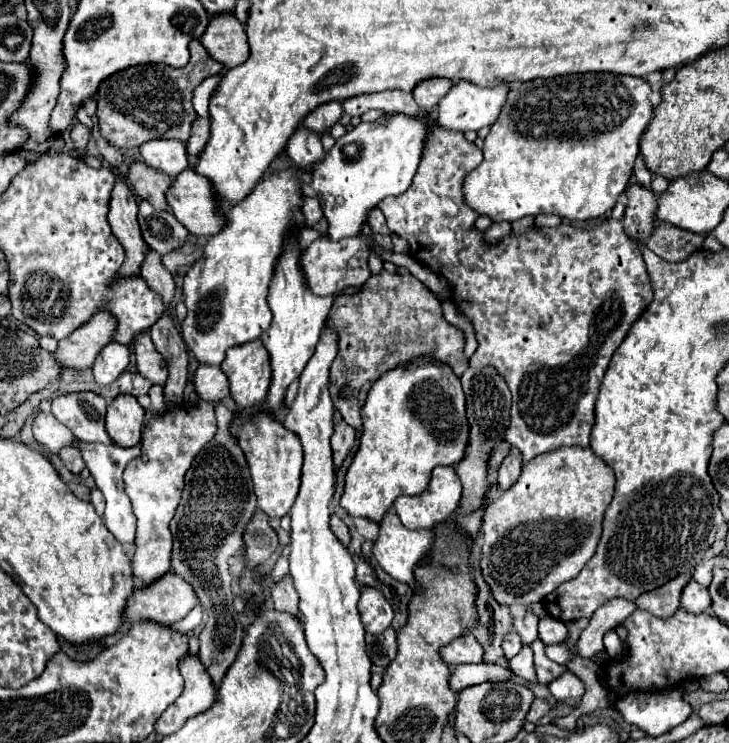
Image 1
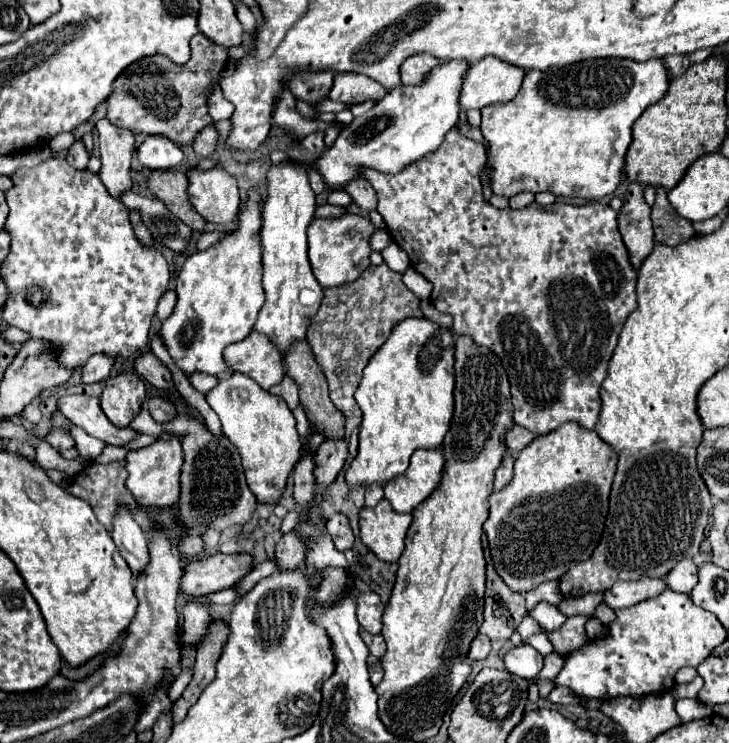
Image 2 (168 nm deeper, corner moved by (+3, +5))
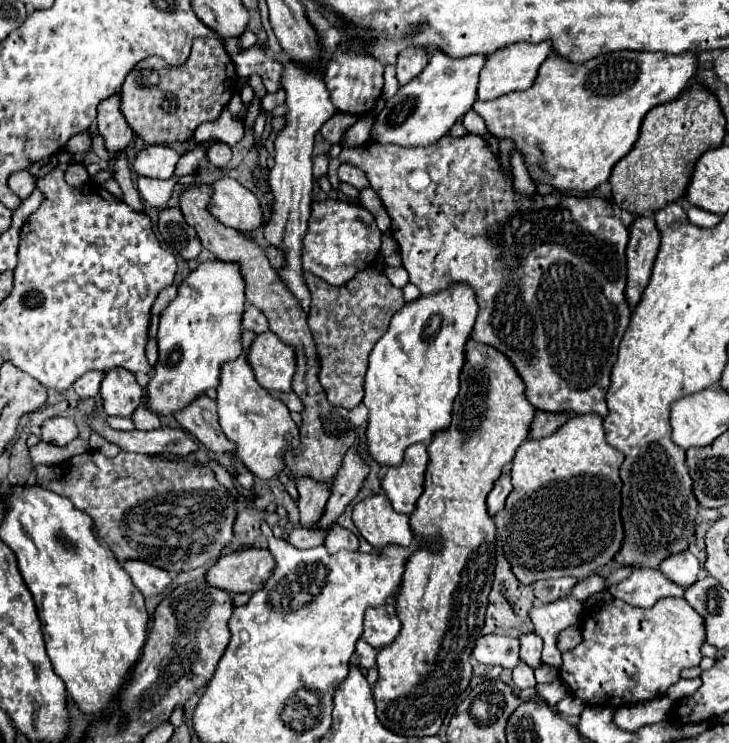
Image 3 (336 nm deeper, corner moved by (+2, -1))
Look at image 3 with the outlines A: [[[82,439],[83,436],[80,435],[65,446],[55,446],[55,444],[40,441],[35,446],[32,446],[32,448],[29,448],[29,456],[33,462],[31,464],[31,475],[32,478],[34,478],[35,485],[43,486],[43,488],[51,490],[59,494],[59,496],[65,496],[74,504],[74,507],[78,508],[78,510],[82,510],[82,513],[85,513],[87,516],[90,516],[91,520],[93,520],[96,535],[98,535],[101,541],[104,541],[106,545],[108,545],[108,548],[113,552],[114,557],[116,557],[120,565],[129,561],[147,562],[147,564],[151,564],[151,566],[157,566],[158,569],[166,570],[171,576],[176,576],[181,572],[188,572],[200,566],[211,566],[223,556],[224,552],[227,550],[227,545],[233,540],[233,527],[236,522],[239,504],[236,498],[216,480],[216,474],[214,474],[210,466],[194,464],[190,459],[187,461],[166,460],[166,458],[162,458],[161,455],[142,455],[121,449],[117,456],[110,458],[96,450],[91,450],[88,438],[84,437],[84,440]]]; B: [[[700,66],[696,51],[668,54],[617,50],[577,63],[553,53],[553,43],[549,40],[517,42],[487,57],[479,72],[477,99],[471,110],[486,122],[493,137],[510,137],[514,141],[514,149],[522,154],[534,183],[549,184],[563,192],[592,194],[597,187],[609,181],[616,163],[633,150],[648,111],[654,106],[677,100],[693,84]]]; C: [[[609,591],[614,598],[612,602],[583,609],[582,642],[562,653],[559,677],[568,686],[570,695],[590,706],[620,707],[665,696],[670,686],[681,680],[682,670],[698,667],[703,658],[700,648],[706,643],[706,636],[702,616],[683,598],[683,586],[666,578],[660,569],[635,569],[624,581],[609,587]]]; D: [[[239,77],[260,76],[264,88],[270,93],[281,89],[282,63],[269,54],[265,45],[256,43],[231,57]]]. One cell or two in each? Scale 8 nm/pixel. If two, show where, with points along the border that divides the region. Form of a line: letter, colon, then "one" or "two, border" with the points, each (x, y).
A: two, border (90, 450), (54, 464), (32, 463)
B: two, border (552, 53), (539, 65), (535, 79), (525, 89), (506, 93), (494, 99), (477, 99)
C: two, border (682, 597), (660, 597), (649, 607), (629, 605), (617, 597), (614, 598)
D: one

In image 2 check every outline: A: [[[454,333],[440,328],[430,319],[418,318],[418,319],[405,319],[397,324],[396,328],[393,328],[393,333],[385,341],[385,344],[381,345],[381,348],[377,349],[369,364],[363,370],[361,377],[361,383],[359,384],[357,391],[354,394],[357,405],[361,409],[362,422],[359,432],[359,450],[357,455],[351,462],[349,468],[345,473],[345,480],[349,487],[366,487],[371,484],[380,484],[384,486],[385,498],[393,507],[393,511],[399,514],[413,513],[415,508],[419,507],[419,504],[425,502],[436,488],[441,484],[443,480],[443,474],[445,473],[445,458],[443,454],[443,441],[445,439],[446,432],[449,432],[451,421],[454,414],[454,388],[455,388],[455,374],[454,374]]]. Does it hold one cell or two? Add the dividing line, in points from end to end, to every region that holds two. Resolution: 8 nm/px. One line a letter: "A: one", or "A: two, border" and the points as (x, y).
A: two, border (441, 447), (418, 449), (410, 458), (405, 470), (393, 477), (384, 487)

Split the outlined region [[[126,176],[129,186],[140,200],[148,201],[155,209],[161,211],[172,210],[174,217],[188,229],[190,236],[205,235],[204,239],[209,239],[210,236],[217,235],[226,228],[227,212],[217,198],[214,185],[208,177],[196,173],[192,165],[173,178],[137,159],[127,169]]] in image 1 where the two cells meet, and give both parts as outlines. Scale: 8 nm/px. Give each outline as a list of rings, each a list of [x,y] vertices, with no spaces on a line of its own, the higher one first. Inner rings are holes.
[[[137,159],[126,171],[127,182],[140,200],[148,201],[161,211],[171,210],[167,192],[172,188],[175,178],[145,165]]]
[[[192,165],[175,177],[172,188],[167,192],[167,201],[174,217],[188,229],[192,237],[194,235],[205,235],[204,239],[209,239],[210,236],[217,235],[226,228],[227,212],[217,198],[214,185],[208,177],[196,173]]]

